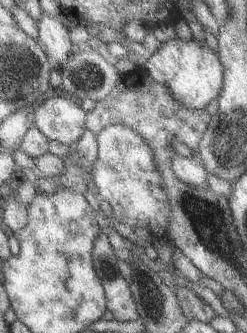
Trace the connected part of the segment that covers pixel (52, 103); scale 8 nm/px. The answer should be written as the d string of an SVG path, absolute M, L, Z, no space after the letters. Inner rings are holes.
M51 96L47 100L41 100L36 104L32 115L32 126L48 141L55 140L69 146L85 130L86 112L71 97Z

